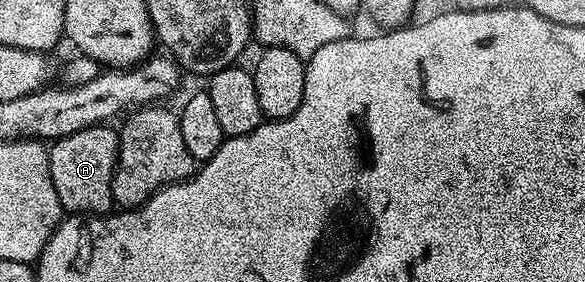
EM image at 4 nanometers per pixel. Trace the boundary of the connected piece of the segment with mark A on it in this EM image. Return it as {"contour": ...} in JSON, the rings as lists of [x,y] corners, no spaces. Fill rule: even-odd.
{"contour":[[[96,124],[48,145],[51,182],[55,182],[55,194],[59,194],[59,202],[66,213],[109,214],[114,211],[111,182],[117,165],[119,132],[116,127],[109,127],[113,126]]]}

